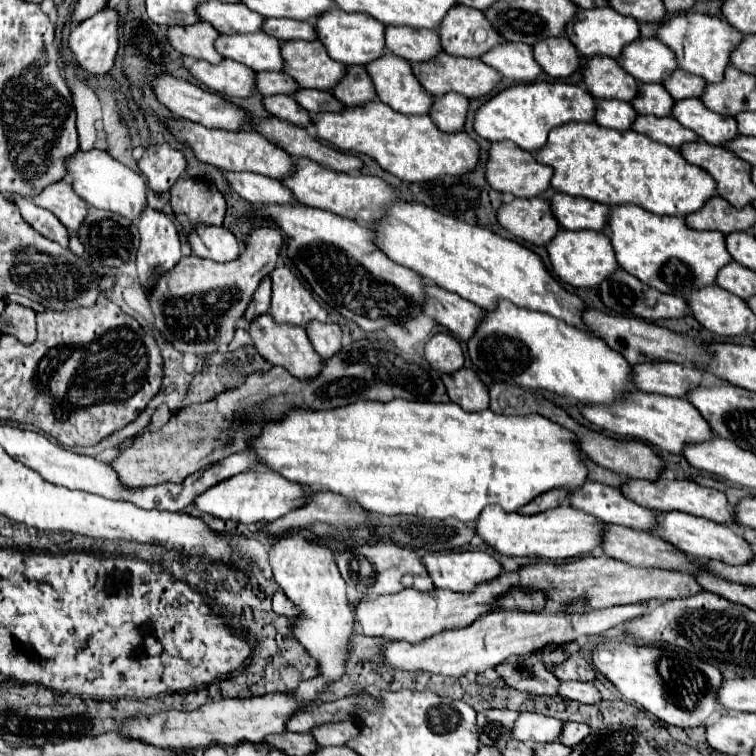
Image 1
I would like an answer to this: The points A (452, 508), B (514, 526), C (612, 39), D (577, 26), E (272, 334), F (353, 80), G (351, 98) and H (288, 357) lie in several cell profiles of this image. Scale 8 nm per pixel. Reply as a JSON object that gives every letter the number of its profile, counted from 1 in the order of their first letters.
{"A":1,"B":2,"C":3,"D":3,"E":4,"F":5,"G":5,"H":4}

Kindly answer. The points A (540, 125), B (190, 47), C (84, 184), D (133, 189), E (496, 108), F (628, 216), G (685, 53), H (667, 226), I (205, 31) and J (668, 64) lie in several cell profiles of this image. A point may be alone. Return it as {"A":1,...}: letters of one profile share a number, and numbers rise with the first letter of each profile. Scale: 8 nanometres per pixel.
{"A":1,"B":2,"C":3,"D":3,"E":1,"F":4,"G":5,"H":4,"I":2,"J":6}

